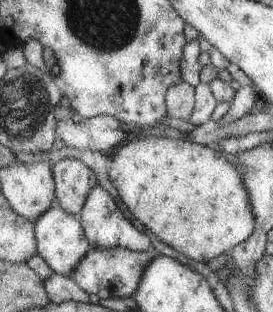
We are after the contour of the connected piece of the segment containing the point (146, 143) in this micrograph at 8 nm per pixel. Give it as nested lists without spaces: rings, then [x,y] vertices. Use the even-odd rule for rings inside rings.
[[[141,136],[115,149],[110,158],[107,177],[136,223],[185,257],[206,263],[251,235],[253,213],[241,175],[211,146]]]

